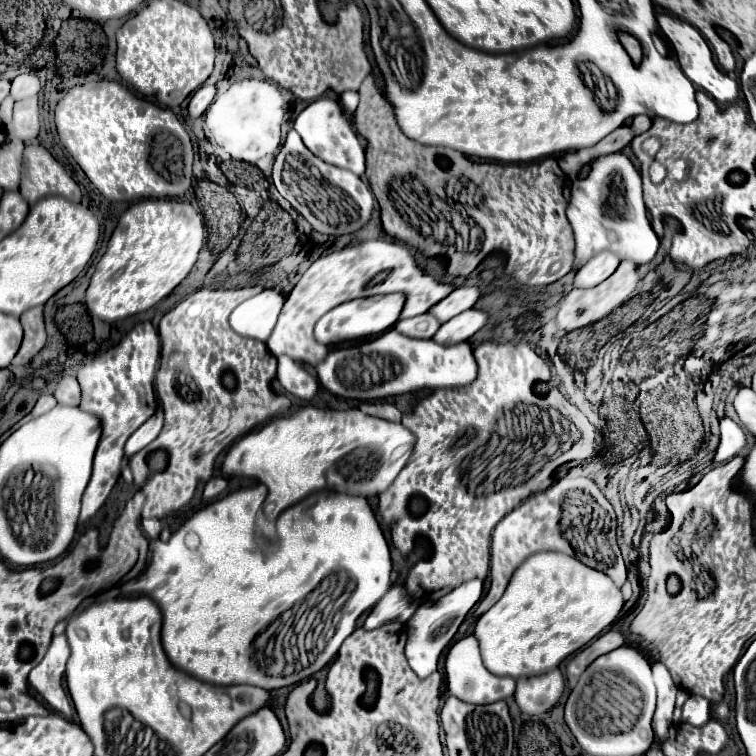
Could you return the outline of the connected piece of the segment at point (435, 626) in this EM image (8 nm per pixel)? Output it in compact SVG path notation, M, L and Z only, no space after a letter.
M473 579L473 581L461 583L451 593L443 595L439 601L417 607L413 617L407 621L407 647L405 647L407 661L417 675L425 677L425 675L431 675L433 671L437 671L437 661L439 661L441 651L449 645L449 641L457 633L459 625L463 623L465 615L481 599L481 595L483 595L483 581Z

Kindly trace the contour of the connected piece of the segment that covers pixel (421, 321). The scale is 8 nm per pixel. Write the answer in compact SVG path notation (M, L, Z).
M429 313L411 317L411 319L399 319L395 323L395 329L399 333L403 333L407 337L415 337L415 339L431 339L439 327L441 327L441 323Z

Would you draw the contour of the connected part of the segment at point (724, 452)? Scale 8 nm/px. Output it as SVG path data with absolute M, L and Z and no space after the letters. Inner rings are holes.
M729 417L719 421L719 431L721 431L721 441L719 441L719 447L717 447L715 455L713 455L715 465L733 459L747 445L745 429L737 421L733 421Z

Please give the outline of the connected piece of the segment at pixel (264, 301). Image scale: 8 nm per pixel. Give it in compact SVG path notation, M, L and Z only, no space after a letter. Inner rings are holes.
M265 289L259 295L243 301L239 307L235 307L235 311L229 317L229 323L231 323L233 331L237 331L243 337L267 341L277 323L283 303L285 303L285 299L279 291Z

